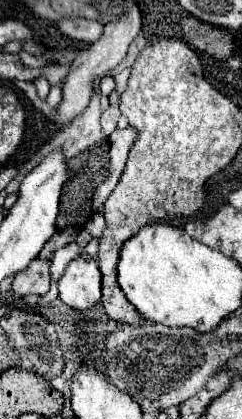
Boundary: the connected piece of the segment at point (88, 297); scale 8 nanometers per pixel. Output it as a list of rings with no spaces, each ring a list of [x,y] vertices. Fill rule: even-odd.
[[[83,254],[73,260],[61,276],[59,298],[75,310],[91,310],[101,300],[101,272],[97,260]]]

